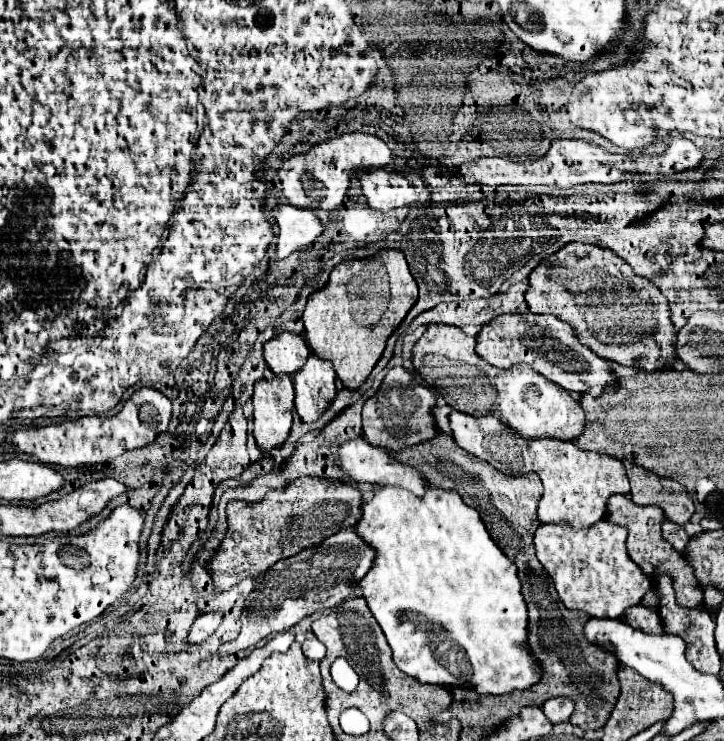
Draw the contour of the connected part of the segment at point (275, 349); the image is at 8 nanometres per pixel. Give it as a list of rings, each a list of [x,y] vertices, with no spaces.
[[[284,331],[264,343],[264,359],[276,375],[296,373],[298,367],[306,363],[308,353],[310,351],[306,347],[306,341],[290,331]]]

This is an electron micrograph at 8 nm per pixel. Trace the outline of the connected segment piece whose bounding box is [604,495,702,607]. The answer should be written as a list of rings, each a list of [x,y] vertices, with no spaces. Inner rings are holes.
[[[610,495],[606,501],[606,521],[612,521],[624,529],[628,529],[628,539],[626,539],[626,551],[632,557],[634,563],[638,563],[648,575],[654,575],[658,569],[658,575],[670,573],[674,579],[674,589],[676,589],[676,601],[682,607],[700,607],[702,605],[702,591],[698,589],[690,565],[682,561],[682,555],[674,551],[666,541],[660,537],[660,525],[664,521],[664,511],[656,505],[636,505],[628,495]]]

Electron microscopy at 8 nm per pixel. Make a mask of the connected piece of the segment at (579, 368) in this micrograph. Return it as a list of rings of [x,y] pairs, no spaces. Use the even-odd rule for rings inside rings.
[[[504,313],[486,323],[476,335],[476,353],[494,367],[508,369],[516,363],[526,363],[534,371],[542,373],[546,379],[562,385],[568,391],[592,393],[598,397],[606,385],[616,385],[618,377],[608,367],[606,359],[590,353],[574,337],[570,325],[554,315],[534,315],[534,313]]]

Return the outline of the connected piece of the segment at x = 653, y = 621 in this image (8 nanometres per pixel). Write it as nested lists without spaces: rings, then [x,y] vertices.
[[[638,603],[630,609],[626,609],[626,613],[620,617],[620,621],[624,621],[626,625],[630,625],[632,629],[644,631],[644,633],[652,633],[652,635],[664,635],[664,621],[658,613],[658,609],[648,607],[644,603]]]

